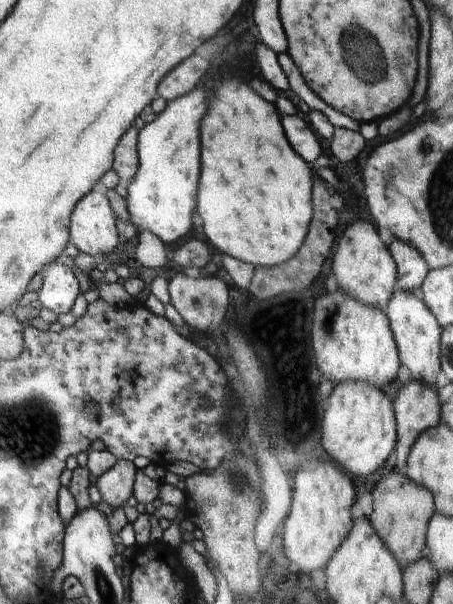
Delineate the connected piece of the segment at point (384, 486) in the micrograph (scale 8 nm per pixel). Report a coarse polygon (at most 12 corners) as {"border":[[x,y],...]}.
{"border":[[391,467],[370,523],[400,569],[424,559],[432,493]]}

